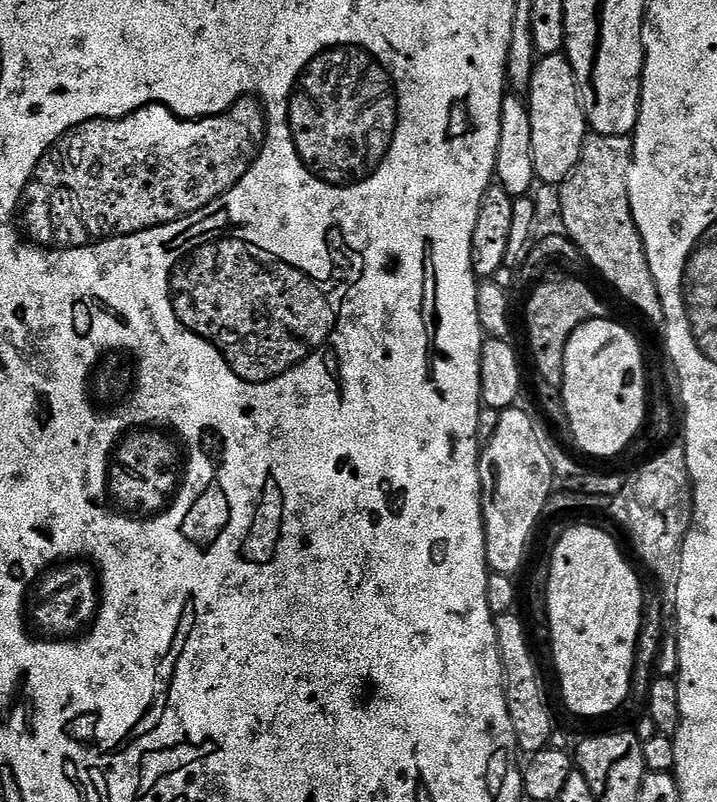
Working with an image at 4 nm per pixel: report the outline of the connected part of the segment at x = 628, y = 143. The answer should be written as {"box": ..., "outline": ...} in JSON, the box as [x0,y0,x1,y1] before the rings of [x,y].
{"box":[559,132,664,325],"outline":[[[592,132],[584,139],[580,160],[568,179],[559,185],[562,198],[562,218],[566,222],[566,235],[580,250],[581,257],[589,260],[600,271],[600,276],[625,300],[633,304],[650,323],[663,325],[664,311],[654,274],[650,274],[650,262],[642,242],[642,234],[634,222],[628,197],[628,171],[632,165],[632,136],[607,136]]]}

